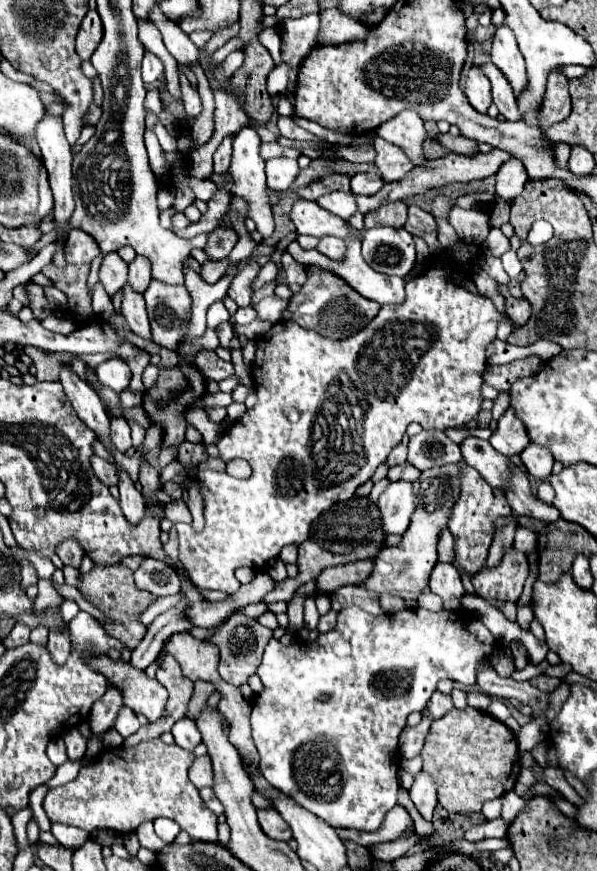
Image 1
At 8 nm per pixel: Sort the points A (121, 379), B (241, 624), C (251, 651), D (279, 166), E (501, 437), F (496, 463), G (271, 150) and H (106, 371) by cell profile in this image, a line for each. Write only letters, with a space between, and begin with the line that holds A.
A H
B C
D
E
F
G

